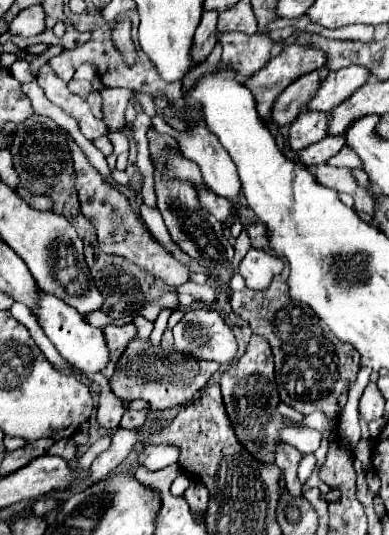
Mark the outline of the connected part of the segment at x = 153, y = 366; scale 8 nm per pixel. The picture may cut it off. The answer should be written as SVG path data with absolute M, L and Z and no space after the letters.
M131 341L131 347L123 351L123 357L117 365L117 373L111 377L111 389L121 401L145 399L151 407L149 411L127 411L121 419L121 427L135 429L139 427L151 411L163 411L191 403L209 383L209 379L219 371L219 363L197 361L189 355L179 355L171 351L163 357L161 347L151 347L149 341Z

